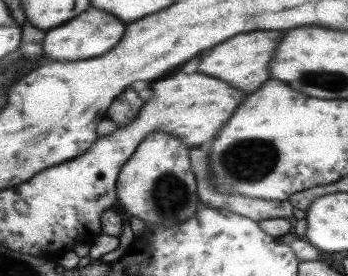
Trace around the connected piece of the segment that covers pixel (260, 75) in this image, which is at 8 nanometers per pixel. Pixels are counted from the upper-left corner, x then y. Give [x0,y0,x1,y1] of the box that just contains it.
[198,31,281,93]

